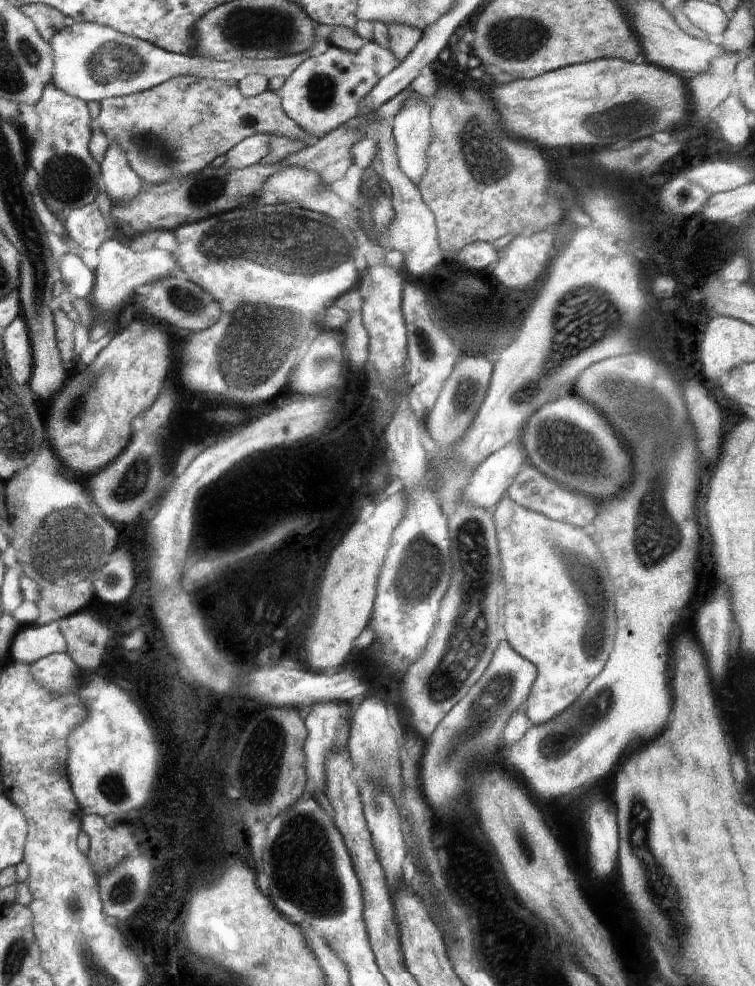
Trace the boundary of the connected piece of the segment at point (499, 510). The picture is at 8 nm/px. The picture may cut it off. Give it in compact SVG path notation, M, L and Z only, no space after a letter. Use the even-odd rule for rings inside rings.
M509 498L493 510L508 590L504 604L506 640L538 666L538 678L524 706L532 724L544 724L572 706L604 669L613 648L616 616L614 610L608 610L596 577L600 550L590 534L522 508Z

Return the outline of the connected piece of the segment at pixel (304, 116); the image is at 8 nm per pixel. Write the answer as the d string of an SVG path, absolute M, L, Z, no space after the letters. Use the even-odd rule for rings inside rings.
M374 41L364 42L356 54L327 45L314 56L304 60L286 78L277 93L281 97L284 113L308 134L304 143L312 145L328 132L357 117L360 102L384 76L396 70L401 62L400 58L394 56L394 52L378 46Z

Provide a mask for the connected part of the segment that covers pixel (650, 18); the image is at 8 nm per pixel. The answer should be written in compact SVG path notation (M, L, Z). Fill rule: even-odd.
M654 2L632 3L628 6L628 10L632 16L632 24L634 24L636 36L640 40L640 46L650 62L689 77L708 72L712 58L720 52L717 39L700 40L700 38L689 36L676 26L663 6Z

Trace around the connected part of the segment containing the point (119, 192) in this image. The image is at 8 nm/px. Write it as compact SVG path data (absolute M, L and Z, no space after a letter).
M111 142L100 166L104 176L104 192L113 204L132 202L134 196L141 190L142 181L132 170L126 154L122 154L120 146Z

